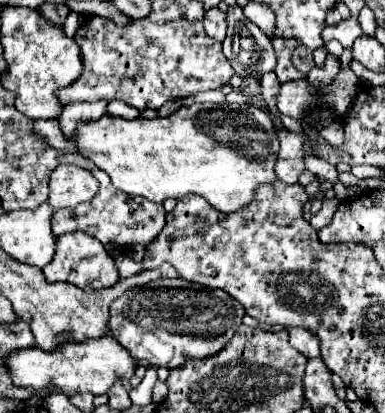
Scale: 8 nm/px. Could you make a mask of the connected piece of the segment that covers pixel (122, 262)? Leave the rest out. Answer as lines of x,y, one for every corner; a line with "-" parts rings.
116,256
116,264
120,268
120,276
128,278
128,276
136,276
140,272
144,272
142,264
136,264
134,260
130,260
128,256

